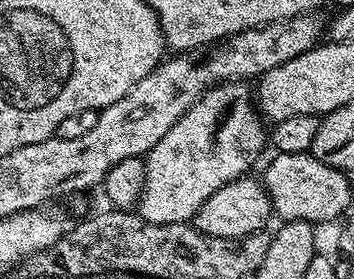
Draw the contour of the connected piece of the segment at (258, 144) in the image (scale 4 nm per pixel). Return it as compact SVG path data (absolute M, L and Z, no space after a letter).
M240 80L215 84L206 89L164 138L146 153L146 181L136 205L137 214L150 225L193 221L200 206L204 206L220 186L243 179L249 173L246 171L257 162L262 147L267 144L268 128L252 99L251 85Z

